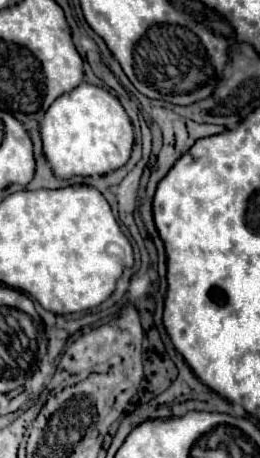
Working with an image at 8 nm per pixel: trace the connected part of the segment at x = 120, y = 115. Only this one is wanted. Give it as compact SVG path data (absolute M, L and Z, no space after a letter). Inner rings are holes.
M82 82L76 90L62 94L40 122L44 156L60 178L102 176L122 168L132 154L134 126L116 96L106 88Z

